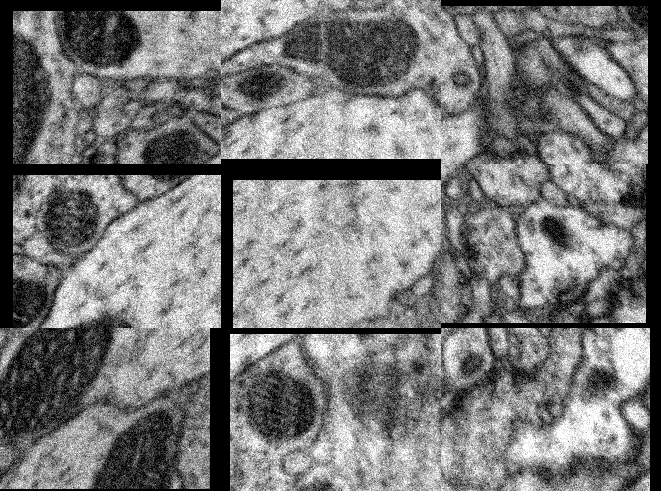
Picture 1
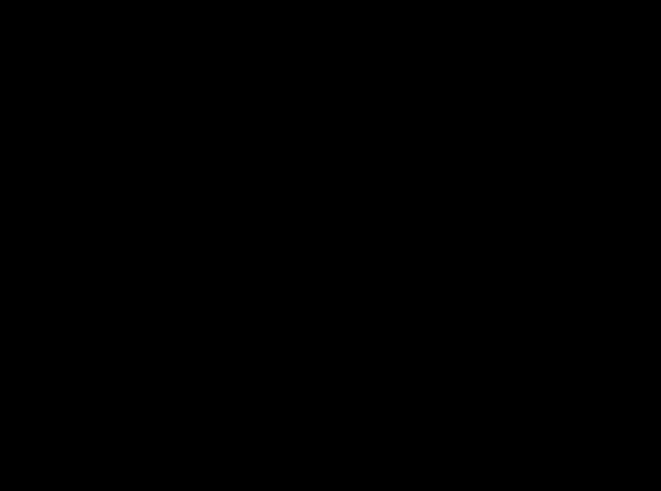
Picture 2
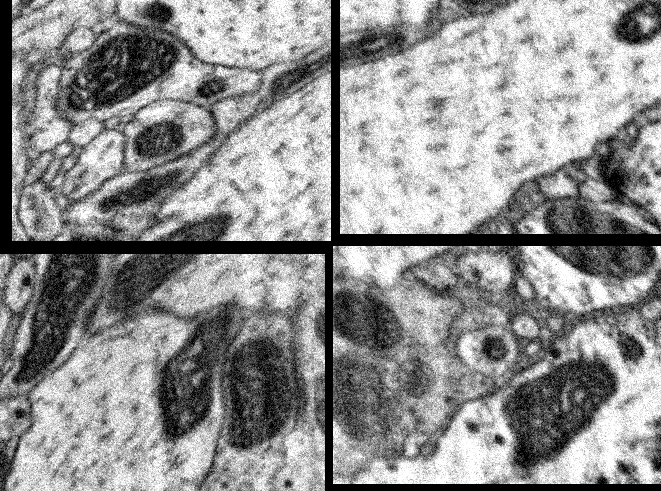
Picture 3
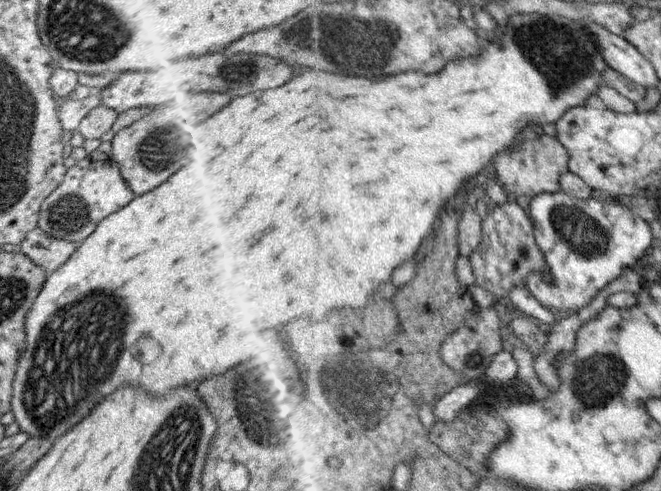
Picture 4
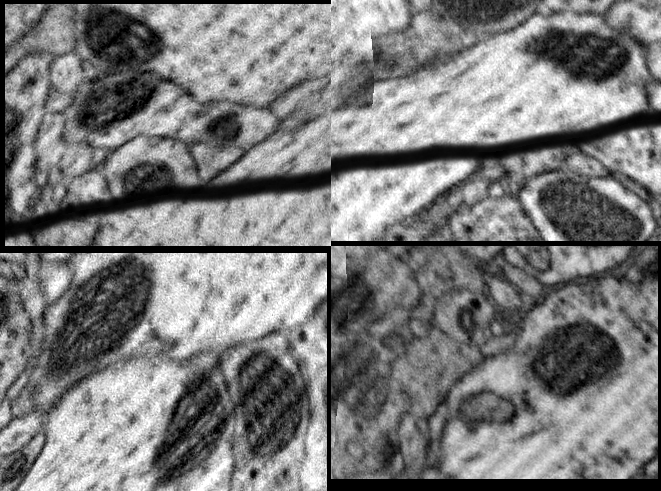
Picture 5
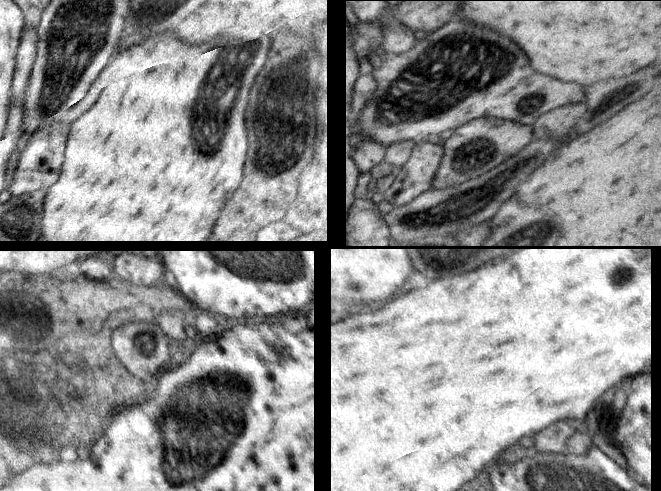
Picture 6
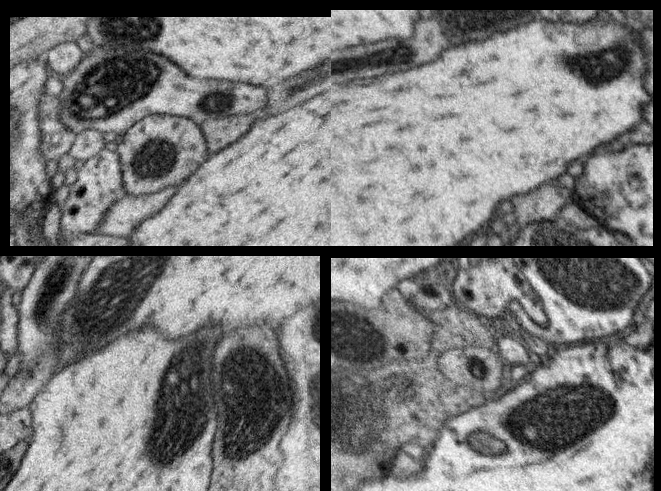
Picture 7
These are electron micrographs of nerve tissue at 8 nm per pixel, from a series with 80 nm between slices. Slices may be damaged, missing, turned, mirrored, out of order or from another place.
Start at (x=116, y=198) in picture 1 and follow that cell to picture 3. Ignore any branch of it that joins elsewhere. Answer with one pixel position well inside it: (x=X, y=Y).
(x=103, y=158)

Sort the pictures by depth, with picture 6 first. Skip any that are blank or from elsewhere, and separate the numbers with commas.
6, 3, 7, 5, 4, 1

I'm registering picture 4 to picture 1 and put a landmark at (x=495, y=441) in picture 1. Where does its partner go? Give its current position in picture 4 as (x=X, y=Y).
(x=497, y=433)

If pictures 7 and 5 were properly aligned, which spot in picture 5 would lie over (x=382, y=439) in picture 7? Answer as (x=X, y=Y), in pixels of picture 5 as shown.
(x=386, y=407)

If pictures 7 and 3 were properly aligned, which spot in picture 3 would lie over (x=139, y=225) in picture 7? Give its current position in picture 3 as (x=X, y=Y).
(x=147, y=203)

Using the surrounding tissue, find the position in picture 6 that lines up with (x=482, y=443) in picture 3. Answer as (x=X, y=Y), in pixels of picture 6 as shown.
(x=141, y=450)

